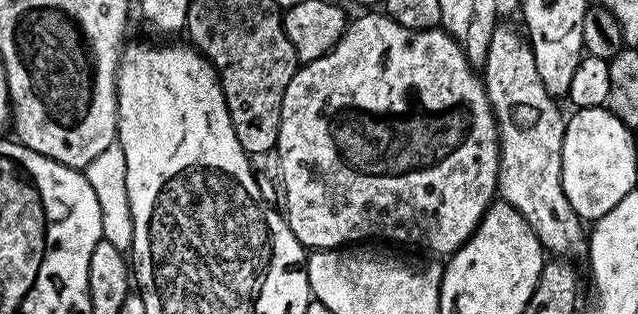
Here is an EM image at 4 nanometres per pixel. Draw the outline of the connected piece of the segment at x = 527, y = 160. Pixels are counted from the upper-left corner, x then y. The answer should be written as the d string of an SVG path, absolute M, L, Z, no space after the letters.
M505 23L495 27L484 64L486 94L490 99L494 118L498 120L497 196L508 202L520 215L524 215L528 227L532 227L536 239L547 254L566 259L571 256L570 249L574 249L576 256L585 258L588 253L588 241L584 236L584 229L582 233L580 218L576 215L572 203L568 203L568 195L564 195L562 182L562 152L567 118L564 113L562 117L561 111L558 110L559 102L550 97L544 83L540 83L540 71L536 71L529 40L519 30L518 33Z

